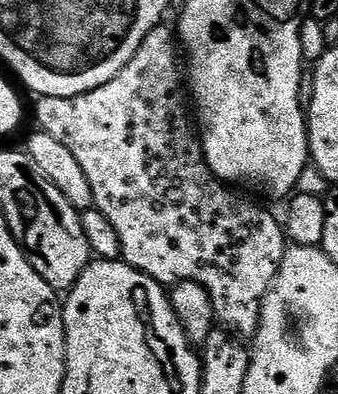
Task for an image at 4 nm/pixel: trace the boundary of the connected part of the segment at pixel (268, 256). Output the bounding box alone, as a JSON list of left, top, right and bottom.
[38,24,288,336]

